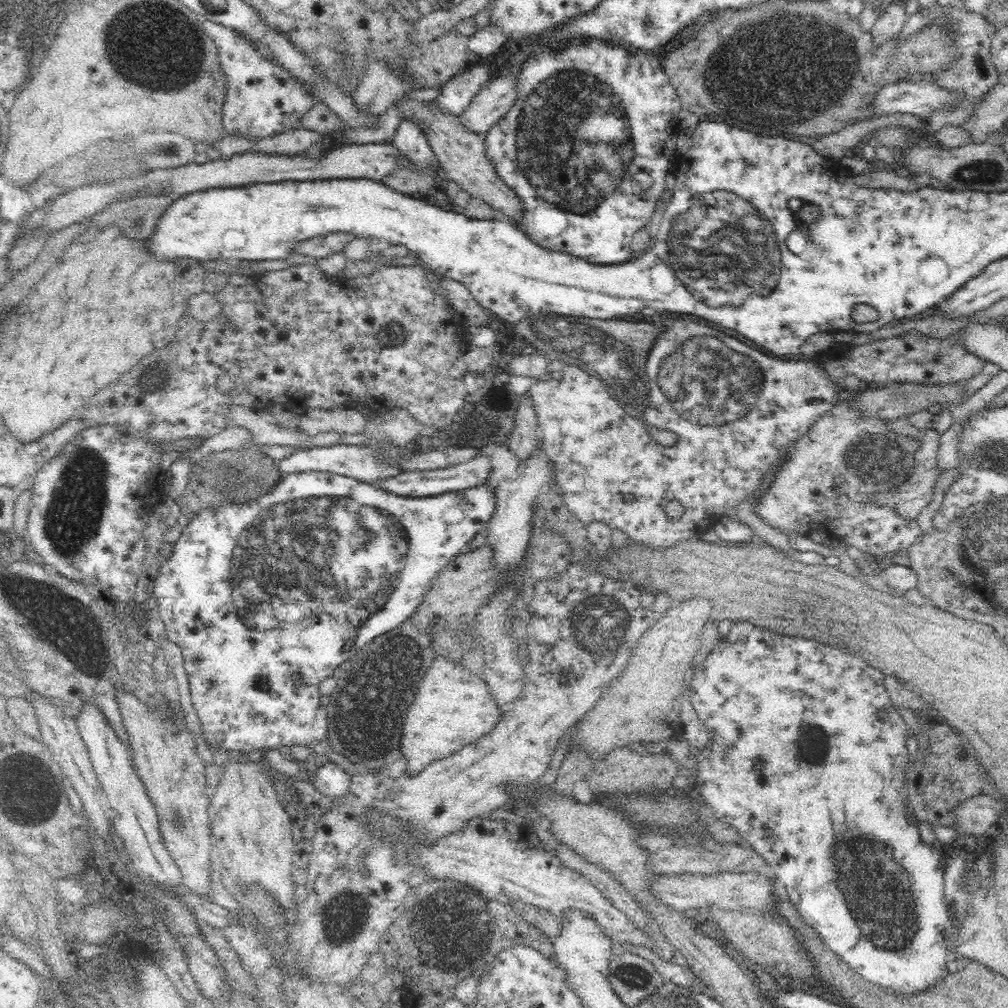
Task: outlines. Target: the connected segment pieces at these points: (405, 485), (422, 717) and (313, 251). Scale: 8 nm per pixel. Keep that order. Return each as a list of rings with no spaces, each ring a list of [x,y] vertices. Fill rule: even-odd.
[[[478,455],[468,462],[451,466],[444,469],[411,470],[402,471],[394,476],[380,480],[382,488],[388,492],[398,494],[398,496],[414,496],[414,498],[423,498],[428,496],[437,496],[442,492],[455,492],[458,490],[472,489],[476,486],[482,486],[488,482],[491,475],[492,458],[488,455]]]
[[[436,658],[432,662],[432,666],[428,668],[424,680],[420,682],[420,692],[418,692],[416,700],[412,702],[412,706],[408,710],[406,724],[404,724],[404,730],[402,730],[401,753],[407,762],[405,772],[410,776],[420,774],[428,766],[428,763],[452,756],[462,746],[472,744],[480,736],[492,732],[492,728],[496,726],[498,720],[500,720],[500,710],[498,710],[496,702],[492,700],[486,682],[482,678],[466,672],[462,664],[450,662],[446,658]]]
[[[340,232],[313,236],[299,242],[294,251],[310,257],[312,260],[326,258],[331,254],[342,251],[354,237],[356,236],[352,233]]]

